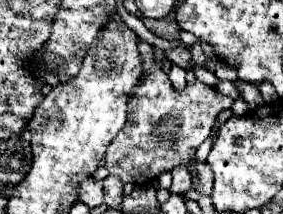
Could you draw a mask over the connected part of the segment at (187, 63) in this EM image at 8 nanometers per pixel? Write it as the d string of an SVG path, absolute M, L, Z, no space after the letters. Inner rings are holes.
M174 48L174 50L166 52L166 58L168 58L172 64L182 66L182 68L186 68L186 70L190 70L190 72L192 72L192 68L194 68L192 56L190 56L190 52L188 52L186 48Z

